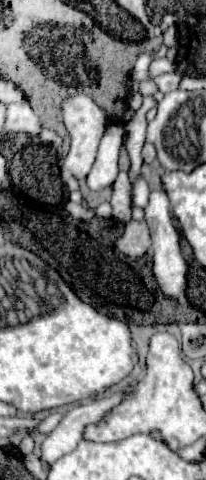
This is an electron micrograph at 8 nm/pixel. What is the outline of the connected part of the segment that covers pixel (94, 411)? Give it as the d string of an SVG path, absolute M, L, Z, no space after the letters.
M125 392L113 394L111 398L93 400L83 406L75 406L65 414L65 418L59 422L59 426L45 438L43 442L43 456L41 460L47 464L53 464L57 458L69 454L75 450L75 446L81 440L81 432L87 424L99 422L113 406L121 402Z

